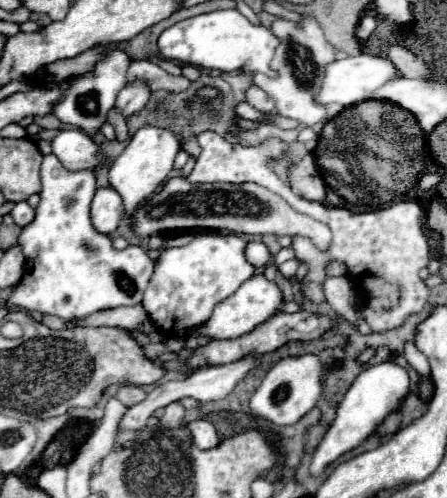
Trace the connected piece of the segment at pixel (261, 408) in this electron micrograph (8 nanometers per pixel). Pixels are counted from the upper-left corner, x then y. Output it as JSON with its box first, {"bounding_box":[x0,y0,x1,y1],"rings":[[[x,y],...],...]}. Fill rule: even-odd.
{"bounding_box":[250,355,326,427],"rings":[[[298,355],[280,359],[264,377],[262,385],[254,391],[250,399],[250,409],[254,415],[282,427],[292,425],[302,419],[320,399],[322,381],[326,377],[326,365],[318,355]]]}

